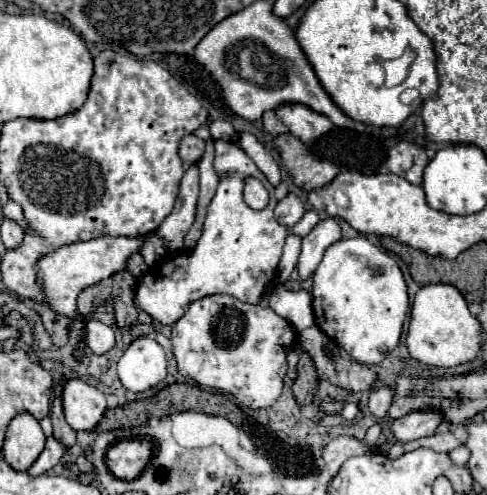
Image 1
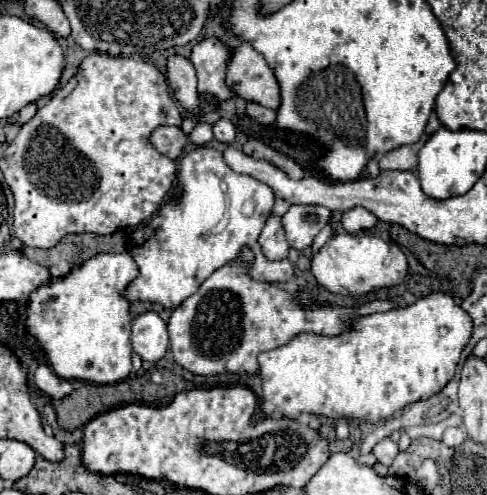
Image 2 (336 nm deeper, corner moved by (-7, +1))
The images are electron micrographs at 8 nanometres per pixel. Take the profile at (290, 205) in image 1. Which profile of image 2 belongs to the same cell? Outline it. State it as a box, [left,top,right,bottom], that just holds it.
[258,218,288,260]

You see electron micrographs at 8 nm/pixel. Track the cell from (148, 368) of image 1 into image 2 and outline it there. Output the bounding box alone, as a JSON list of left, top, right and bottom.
[132,312,168,362]

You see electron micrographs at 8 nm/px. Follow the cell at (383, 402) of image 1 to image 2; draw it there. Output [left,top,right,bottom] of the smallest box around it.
[372,438,398,466]

